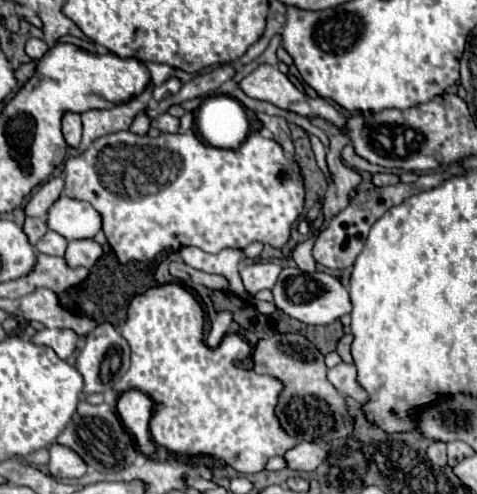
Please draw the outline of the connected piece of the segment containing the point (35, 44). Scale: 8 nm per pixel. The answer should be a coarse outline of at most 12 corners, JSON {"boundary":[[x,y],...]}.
{"boundary":[[28,39],[26,53],[30,59],[38,61],[46,51],[42,39]]}

